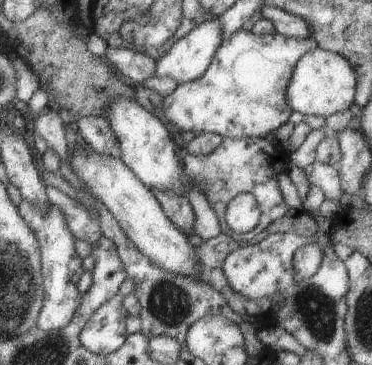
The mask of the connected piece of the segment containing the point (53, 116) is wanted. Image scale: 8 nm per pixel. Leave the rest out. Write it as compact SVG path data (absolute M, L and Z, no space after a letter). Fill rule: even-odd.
M50 111L44 115L36 115L32 121L34 135L39 135L47 147L55 151L55 154L64 162L68 155L66 145L66 129L58 114L58 111Z

